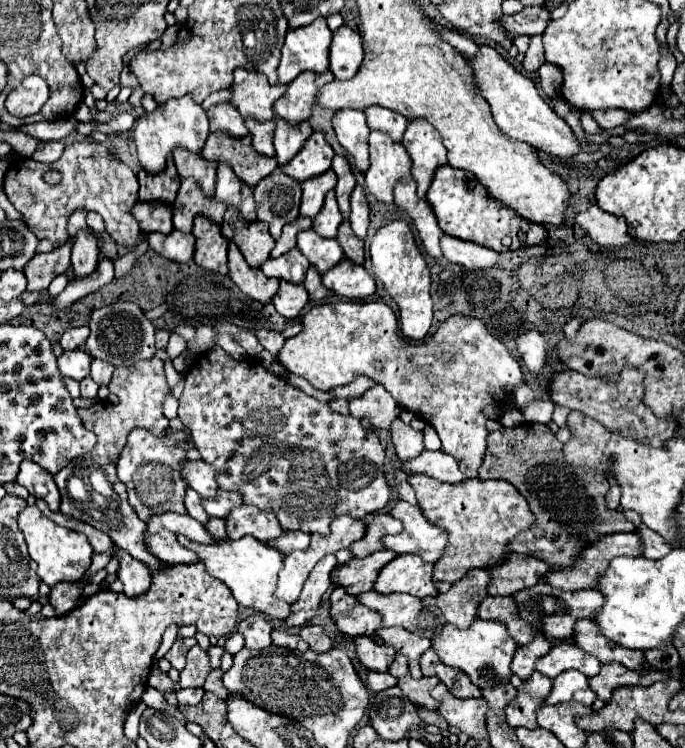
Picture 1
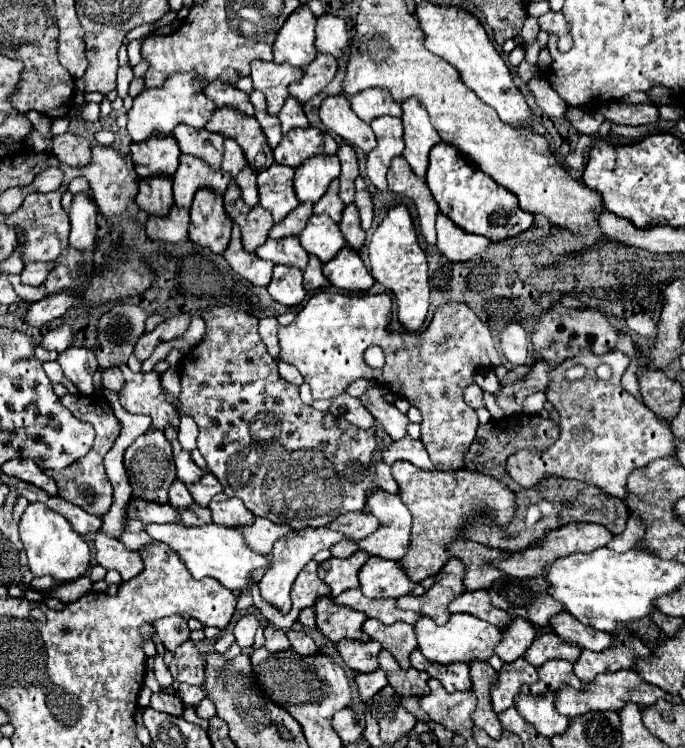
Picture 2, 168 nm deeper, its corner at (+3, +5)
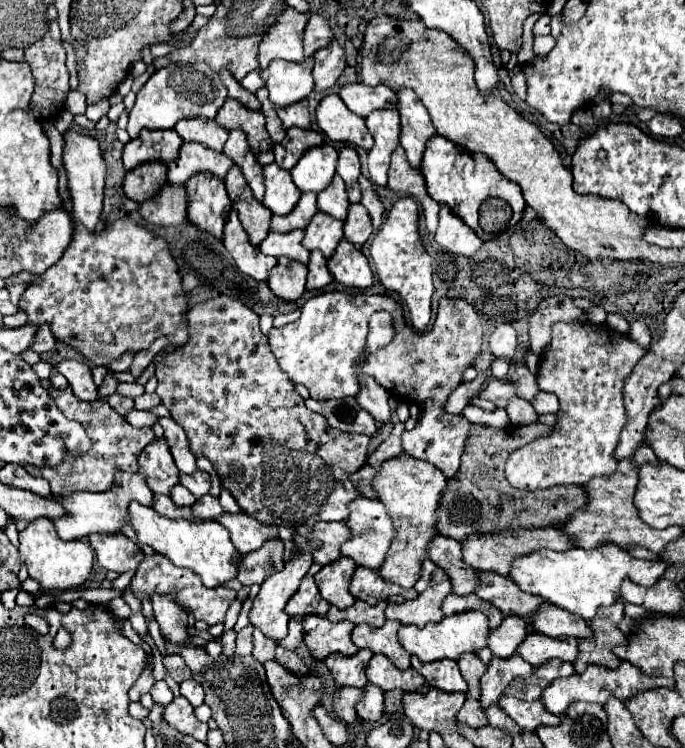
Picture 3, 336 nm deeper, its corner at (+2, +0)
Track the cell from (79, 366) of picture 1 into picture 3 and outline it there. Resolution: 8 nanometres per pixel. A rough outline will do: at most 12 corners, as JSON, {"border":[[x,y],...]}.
{"border":[[64,359],[56,371],[68,379],[80,401],[98,399],[92,369],[84,361]]}

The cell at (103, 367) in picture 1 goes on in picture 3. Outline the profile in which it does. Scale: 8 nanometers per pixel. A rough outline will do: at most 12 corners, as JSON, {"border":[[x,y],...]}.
{"border":[[120,393],[108,397],[108,405],[120,415],[134,407],[132,397]]}

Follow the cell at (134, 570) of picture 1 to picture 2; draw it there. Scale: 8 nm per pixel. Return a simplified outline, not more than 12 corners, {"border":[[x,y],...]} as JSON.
{"border":[[95,534],[97,562],[117,570],[123,582],[143,570],[139,552]]}

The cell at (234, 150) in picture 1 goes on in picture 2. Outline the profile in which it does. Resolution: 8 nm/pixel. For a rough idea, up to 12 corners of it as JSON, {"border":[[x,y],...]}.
{"border":[[225,106],[205,128],[237,140],[257,172],[275,162],[255,116]]}

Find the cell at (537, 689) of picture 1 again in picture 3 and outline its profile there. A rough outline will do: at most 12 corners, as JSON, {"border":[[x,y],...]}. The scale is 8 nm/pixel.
{"border":[[518,653],[494,657],[482,677],[482,707],[496,705],[512,679],[534,669]]}

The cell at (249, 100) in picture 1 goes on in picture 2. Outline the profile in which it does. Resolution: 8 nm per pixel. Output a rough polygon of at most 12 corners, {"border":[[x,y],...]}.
{"border":[[251,64],[255,90],[267,96],[269,114],[279,114],[289,84],[303,68],[291,64]]}

